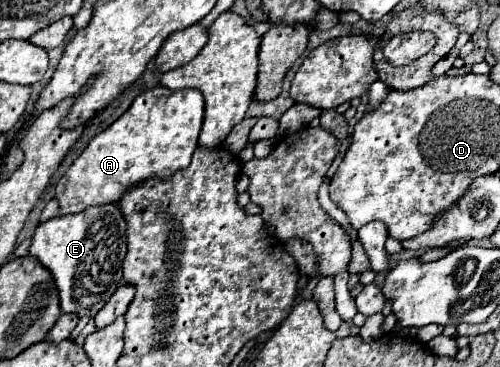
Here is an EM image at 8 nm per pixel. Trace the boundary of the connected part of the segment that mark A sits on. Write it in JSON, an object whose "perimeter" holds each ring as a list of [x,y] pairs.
{"perimeter":[[[157,85],[149,91],[143,91],[135,97],[131,107],[105,131],[95,135],[89,145],[83,149],[83,153],[73,161],[73,165],[67,169],[67,173],[59,179],[55,187],[55,197],[59,201],[59,213],[77,213],[91,205],[103,205],[103,203],[117,203],[119,197],[133,185],[159,175],[161,179],[167,179],[173,171],[183,169],[189,165],[191,155],[197,147],[199,131],[203,123],[203,95],[197,89],[179,89],[171,91],[163,85]]]}

